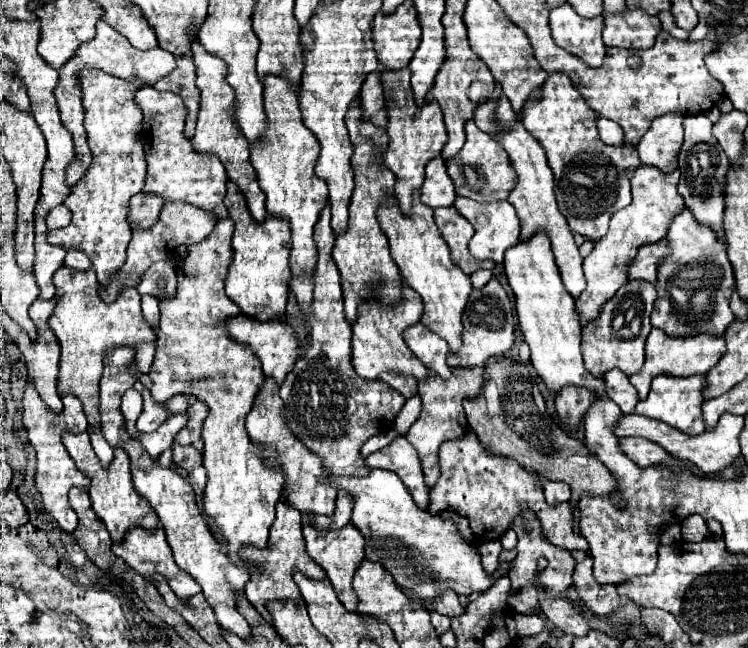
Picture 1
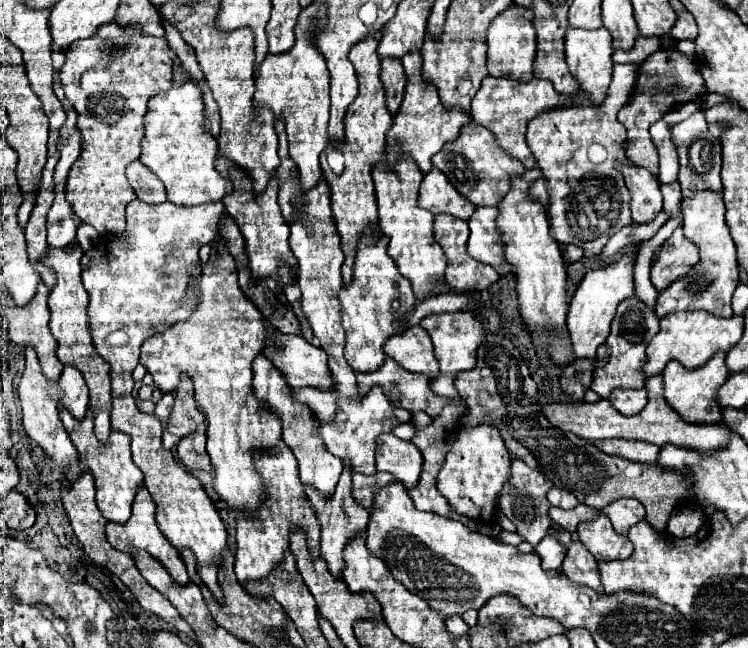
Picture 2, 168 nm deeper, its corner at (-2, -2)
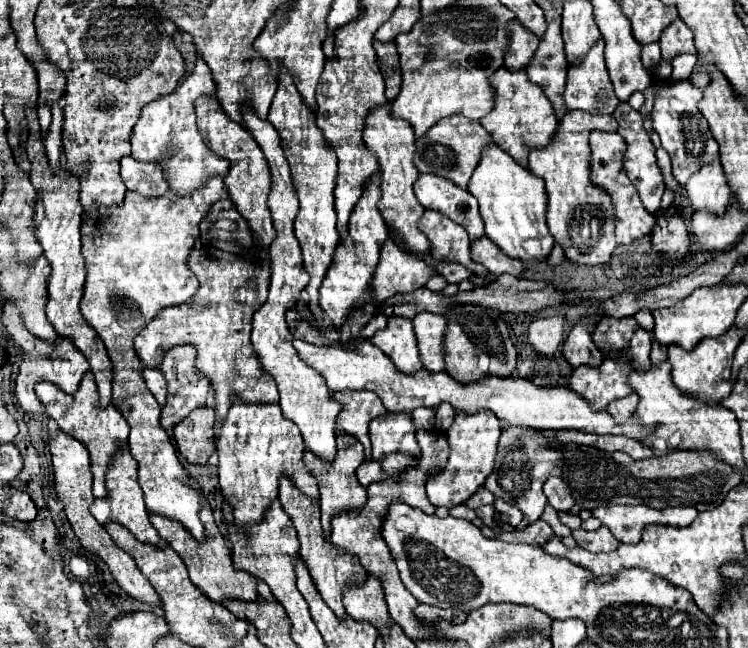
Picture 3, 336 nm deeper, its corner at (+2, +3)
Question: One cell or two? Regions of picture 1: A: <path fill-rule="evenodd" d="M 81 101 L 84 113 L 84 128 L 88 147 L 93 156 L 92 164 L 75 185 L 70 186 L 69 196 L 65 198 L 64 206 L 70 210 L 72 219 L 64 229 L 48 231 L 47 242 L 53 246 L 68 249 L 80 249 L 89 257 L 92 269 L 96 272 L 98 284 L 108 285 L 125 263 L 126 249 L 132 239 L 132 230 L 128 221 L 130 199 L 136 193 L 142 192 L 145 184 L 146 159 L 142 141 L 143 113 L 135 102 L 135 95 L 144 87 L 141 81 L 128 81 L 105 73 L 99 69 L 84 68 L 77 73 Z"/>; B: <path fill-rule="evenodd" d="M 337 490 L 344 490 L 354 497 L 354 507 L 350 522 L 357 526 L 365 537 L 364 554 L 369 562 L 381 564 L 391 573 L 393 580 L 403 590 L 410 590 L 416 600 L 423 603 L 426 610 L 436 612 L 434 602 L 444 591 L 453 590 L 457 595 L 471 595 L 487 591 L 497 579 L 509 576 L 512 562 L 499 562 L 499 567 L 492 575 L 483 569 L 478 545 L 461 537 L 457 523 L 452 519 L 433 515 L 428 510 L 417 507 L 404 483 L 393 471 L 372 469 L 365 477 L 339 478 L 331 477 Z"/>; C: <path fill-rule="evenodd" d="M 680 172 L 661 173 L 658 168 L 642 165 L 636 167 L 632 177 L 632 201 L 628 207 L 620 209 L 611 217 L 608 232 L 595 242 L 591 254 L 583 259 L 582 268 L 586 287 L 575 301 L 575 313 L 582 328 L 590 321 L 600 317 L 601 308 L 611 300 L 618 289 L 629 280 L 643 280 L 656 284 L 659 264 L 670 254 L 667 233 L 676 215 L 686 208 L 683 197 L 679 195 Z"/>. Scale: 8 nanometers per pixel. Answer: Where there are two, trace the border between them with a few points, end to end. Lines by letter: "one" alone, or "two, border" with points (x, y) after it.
A: one
B: one
C: two, border (666, 236), (645, 244), (638, 249), (627, 267), (627, 275), (630, 279)

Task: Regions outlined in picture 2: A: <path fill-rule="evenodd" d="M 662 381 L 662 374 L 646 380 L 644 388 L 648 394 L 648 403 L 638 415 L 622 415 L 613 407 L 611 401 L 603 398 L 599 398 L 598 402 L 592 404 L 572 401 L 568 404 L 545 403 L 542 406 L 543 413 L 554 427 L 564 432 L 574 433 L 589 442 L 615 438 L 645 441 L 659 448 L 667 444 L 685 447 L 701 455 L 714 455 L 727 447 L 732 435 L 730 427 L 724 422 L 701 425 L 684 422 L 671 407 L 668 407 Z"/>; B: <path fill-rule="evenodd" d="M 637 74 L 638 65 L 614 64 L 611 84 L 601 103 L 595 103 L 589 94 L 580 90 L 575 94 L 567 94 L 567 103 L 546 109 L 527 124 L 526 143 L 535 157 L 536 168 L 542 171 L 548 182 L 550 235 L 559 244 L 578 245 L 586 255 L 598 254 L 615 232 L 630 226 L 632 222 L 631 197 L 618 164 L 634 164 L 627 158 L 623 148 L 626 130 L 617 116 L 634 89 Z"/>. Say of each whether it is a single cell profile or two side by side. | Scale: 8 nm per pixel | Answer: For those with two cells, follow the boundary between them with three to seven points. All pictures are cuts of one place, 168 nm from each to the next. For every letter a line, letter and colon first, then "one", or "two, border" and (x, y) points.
A: one
B: one

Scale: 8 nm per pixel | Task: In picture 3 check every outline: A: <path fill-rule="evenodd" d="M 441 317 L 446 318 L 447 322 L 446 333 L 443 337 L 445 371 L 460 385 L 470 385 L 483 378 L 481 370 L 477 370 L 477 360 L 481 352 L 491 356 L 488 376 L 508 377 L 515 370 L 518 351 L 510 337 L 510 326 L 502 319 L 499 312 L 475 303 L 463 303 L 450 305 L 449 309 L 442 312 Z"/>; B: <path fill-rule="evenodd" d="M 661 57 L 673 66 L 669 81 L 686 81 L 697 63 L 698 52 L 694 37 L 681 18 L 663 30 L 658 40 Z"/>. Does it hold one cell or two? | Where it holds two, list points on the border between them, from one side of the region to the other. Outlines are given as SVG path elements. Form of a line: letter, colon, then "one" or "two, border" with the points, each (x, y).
A: one
B: two, border (697, 55), (690, 52), (682, 52), (671, 62)

